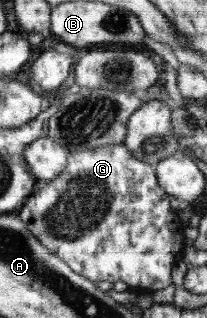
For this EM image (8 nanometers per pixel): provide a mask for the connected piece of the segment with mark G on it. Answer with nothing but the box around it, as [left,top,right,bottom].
[18,143,189,293]

